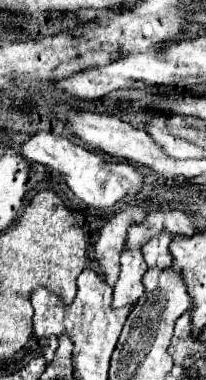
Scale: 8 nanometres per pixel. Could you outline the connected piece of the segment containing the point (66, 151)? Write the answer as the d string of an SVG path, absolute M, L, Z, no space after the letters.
M36 132L30 134L26 138L26 142L20 148L20 154L26 156L32 162L44 164L46 168L58 172L64 180L66 186L70 188L70 192L80 198L80 202L84 202L88 208L98 208L98 210L106 210L110 206L114 206L116 202L120 202L126 196L134 196L144 188L144 174L138 172L132 164L128 162L106 162L102 156L72 144L68 138L64 136L56 136L52 132Z

